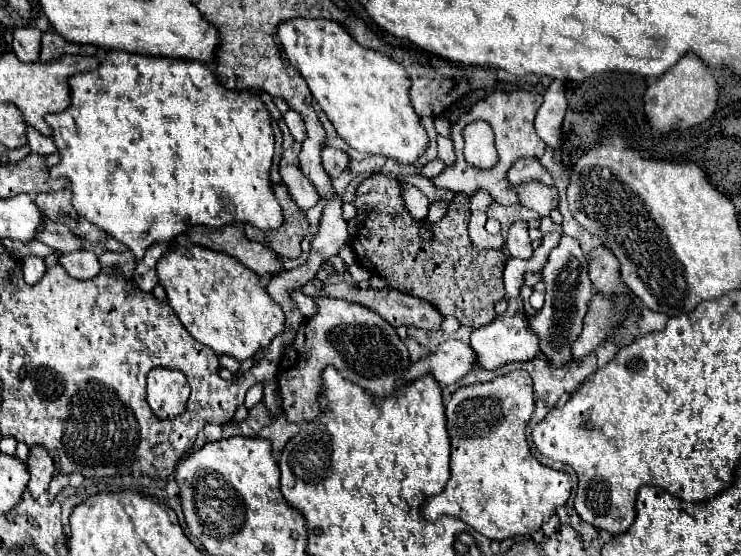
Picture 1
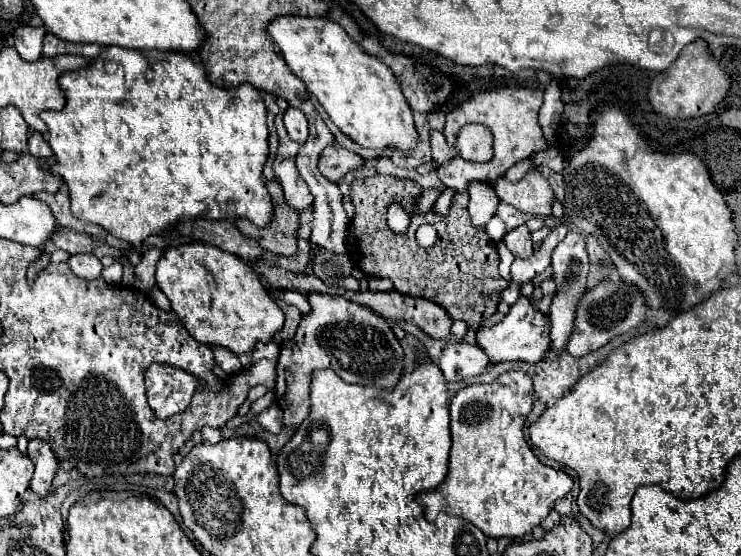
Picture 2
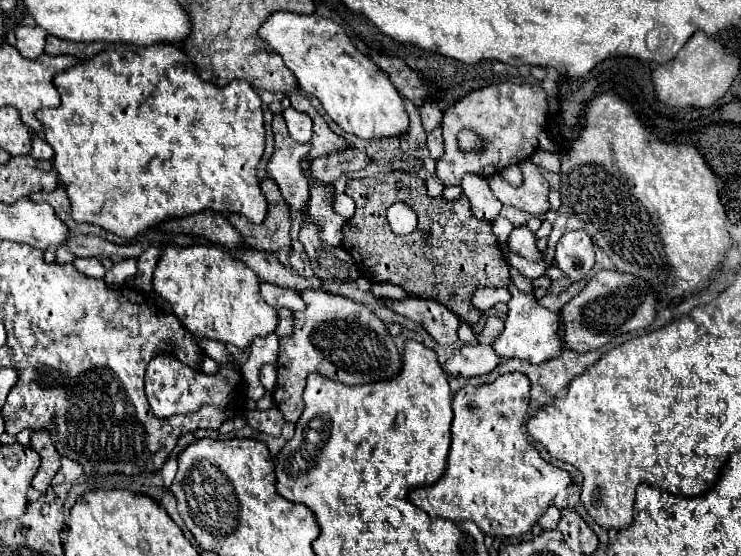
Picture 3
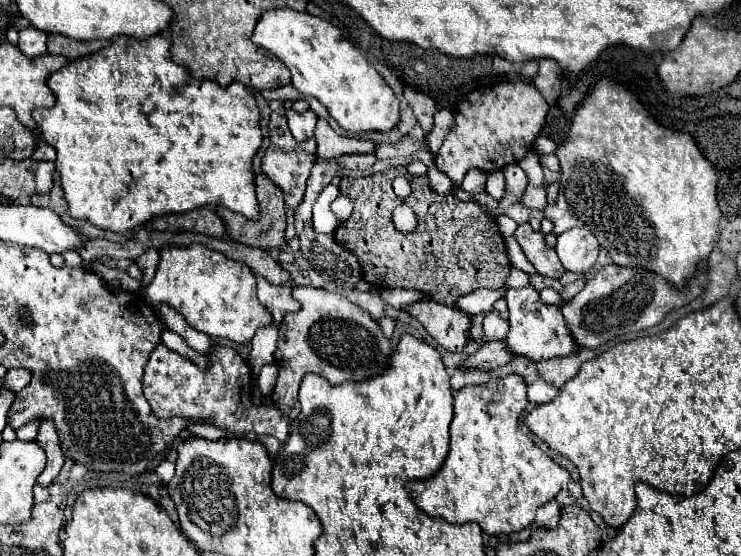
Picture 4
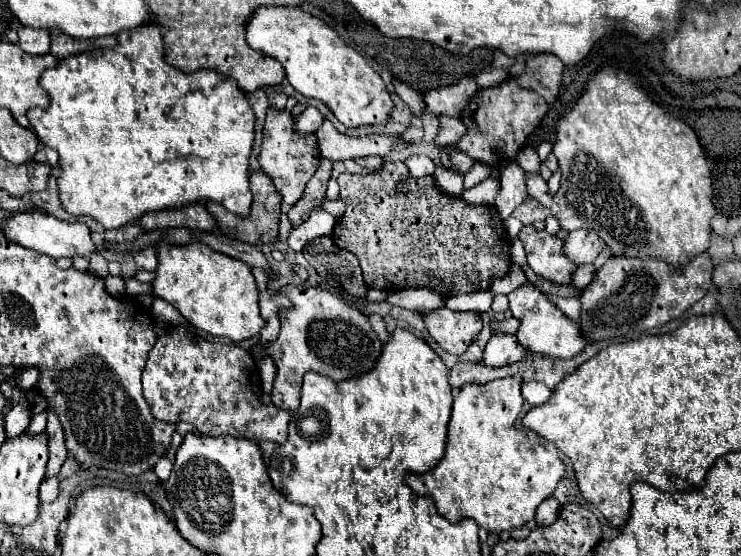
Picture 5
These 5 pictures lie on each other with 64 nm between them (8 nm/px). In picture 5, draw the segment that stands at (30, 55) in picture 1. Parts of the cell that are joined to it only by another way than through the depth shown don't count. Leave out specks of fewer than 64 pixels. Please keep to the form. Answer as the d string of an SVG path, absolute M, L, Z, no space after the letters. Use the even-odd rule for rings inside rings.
M20 28L20 48L26 54L48 54L50 52L50 32L48 30L32 30L32 28Z

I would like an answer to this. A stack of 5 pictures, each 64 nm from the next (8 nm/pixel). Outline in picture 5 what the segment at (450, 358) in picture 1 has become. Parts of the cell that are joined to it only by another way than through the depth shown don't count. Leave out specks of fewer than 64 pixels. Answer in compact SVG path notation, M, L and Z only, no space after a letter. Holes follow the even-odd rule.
M492 334L486 344L482 362L486 366L496 368L496 366L506 366L506 364L516 364L526 354L528 354L528 350L520 348L520 344L516 344L514 334Z

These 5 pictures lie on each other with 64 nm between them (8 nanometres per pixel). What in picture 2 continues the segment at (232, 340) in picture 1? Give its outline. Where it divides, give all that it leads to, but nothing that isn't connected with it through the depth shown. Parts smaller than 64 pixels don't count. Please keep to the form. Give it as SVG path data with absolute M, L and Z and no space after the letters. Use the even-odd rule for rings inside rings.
M210 244L168 248L158 260L156 284L168 296L172 310L186 330L202 344L218 344L244 354L256 342L270 342L284 324L280 306L270 300L252 268L242 258Z

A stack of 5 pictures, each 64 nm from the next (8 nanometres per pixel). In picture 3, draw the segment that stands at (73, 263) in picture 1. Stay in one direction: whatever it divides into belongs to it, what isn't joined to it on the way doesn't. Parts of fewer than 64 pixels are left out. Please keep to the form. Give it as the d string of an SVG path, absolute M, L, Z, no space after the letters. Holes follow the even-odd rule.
M76 258L74 266L78 268L78 272L90 276L90 278L104 278L106 268L98 258Z

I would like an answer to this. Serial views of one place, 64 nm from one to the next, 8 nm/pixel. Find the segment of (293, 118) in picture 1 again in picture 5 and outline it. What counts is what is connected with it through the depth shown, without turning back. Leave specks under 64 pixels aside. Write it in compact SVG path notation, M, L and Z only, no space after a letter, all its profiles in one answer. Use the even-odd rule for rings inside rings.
M308 106L300 114L300 118L296 120L296 130L300 134L312 134L312 132L316 132L322 126L322 122L324 122L324 116L320 114L320 110L316 106Z

